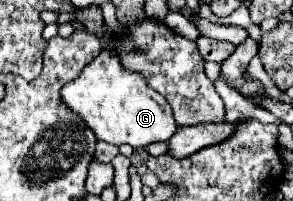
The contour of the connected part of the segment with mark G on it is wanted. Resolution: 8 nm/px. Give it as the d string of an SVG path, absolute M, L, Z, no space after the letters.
M103 50L91 64L87 64L79 78L63 86L61 94L65 104L73 112L81 114L99 140L115 146L129 144L135 150L147 148L153 142L167 142L177 130L167 100L147 86L141 72L127 70L119 62L119 54L115 50Z

